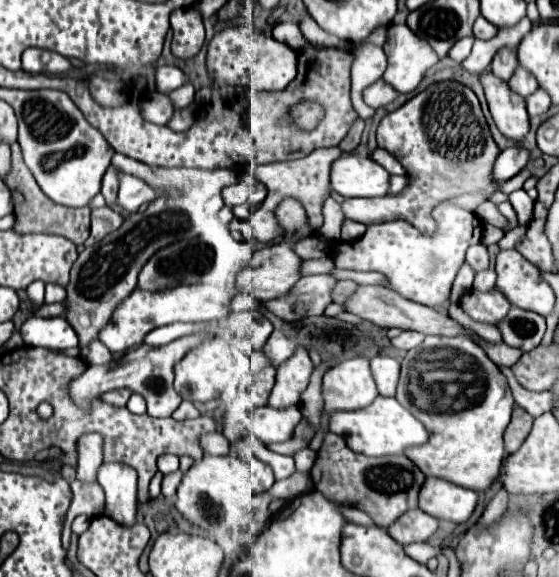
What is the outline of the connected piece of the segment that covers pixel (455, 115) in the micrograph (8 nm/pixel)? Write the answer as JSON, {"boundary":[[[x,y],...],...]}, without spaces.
{"boundary":[[[434,83],[400,109],[386,115],[378,127],[378,147],[386,149],[400,161],[406,169],[408,187],[398,195],[346,199],[342,203],[346,219],[364,225],[406,219],[416,225],[430,219],[432,209],[440,201],[466,193],[482,193],[484,199],[490,199],[490,195],[498,189],[498,183],[490,181],[490,169],[494,167],[500,149],[488,131],[478,97],[462,83]]]}

